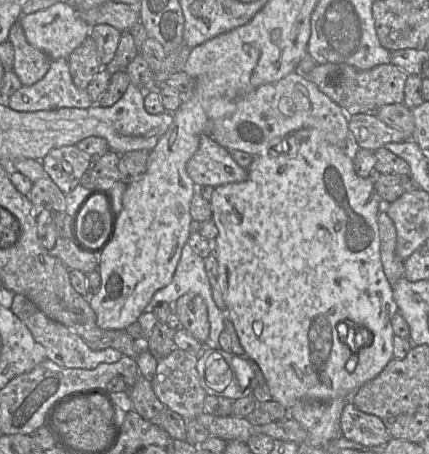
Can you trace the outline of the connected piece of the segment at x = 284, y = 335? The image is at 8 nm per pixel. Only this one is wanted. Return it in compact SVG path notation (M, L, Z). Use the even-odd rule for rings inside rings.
M299 129L279 137L280 138L276 139L275 145L267 149L266 154L261 154L259 156L253 157L252 164L247 169L248 179L246 181L239 183L229 183L215 187L210 200L210 204L212 207L212 219L218 230L217 236L213 242L213 253L218 261L220 286L222 288L223 299L227 306L226 315L235 327L240 344L245 351L245 358L247 358L247 360L249 361L256 363L259 366L269 387L270 393L272 395L272 400L279 402L285 408L290 408L296 401L300 399L311 399L318 401L330 401L336 398L344 397L350 397L350 399L353 399L353 395L355 394L355 392L363 384L377 377L383 371L386 365L394 358L393 337L395 336L395 334L393 332L391 321L393 316L398 312L398 306L393 298L393 288L384 273L381 262L380 236L378 227L379 202L381 199L374 187L374 177L372 176L368 178L363 178L355 173L352 160L352 150L354 149L354 147L352 146L352 144L347 150L336 147L327 142L321 135L320 131L317 129ZM358 327L363 327L369 331L370 343L367 346L361 347L355 351L355 346L353 344L353 334L357 333Z

